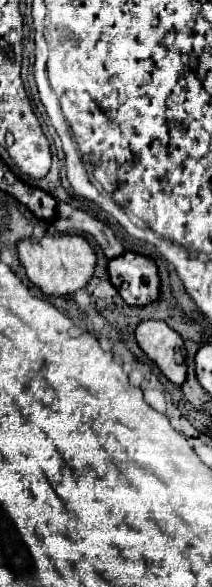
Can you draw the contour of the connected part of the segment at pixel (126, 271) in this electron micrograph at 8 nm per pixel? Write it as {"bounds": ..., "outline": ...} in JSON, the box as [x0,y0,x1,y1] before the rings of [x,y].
{"bounds":[109,252,161,306],"outline":[[[125,252],[109,260],[109,278],[127,304],[147,306],[159,298],[161,280],[151,258]]]}

